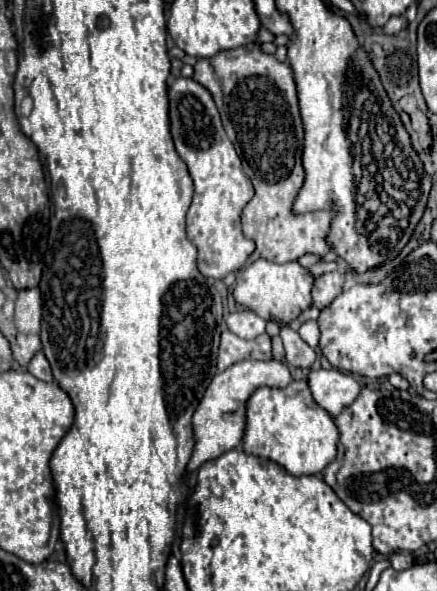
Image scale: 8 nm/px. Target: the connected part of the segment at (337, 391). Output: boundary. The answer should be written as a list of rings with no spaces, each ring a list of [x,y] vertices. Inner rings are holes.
[[[318,369],[308,375],[310,391],[320,407],[324,407],[332,417],[340,415],[348,405],[360,395],[360,383],[338,369]]]

